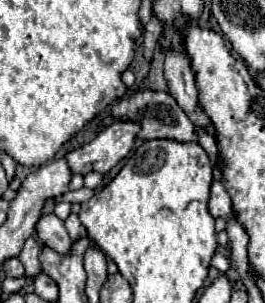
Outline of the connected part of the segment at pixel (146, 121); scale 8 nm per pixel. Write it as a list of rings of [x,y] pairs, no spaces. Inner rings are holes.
[[[139,91],[127,99],[117,101],[111,111],[101,119],[101,125],[107,127],[115,121],[133,121],[141,129],[137,133],[139,139],[175,139],[175,141],[197,141],[195,125],[189,121],[189,117],[183,113],[183,109],[177,105],[177,101],[165,93],[165,91]]]

